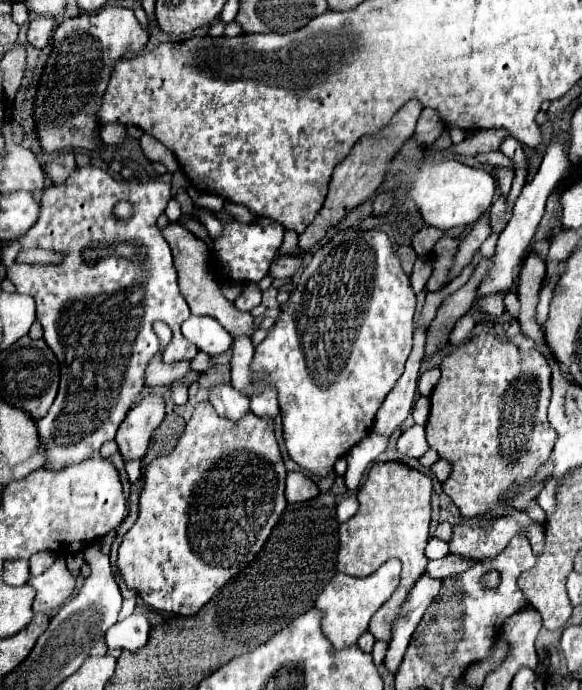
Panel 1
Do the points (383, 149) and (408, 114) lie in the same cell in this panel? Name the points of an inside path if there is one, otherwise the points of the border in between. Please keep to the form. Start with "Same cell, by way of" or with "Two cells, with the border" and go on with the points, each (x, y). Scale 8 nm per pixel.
Same cell, by way of (397, 131)

